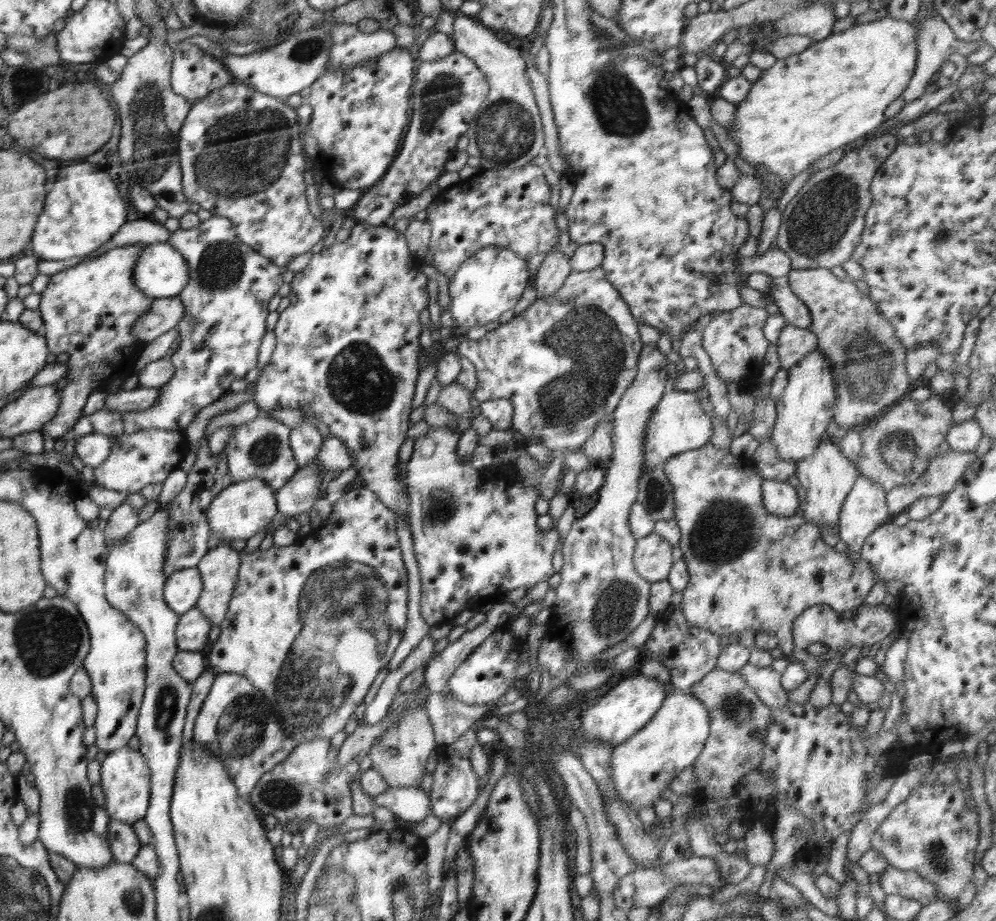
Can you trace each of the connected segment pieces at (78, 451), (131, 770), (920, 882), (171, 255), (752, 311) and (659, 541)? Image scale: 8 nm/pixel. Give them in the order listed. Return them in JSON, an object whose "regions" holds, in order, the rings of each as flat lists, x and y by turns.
{"regions":[[[104,433,90,434,77,438,74,446,76,458,79,458,85,466,90,466,96,469,101,466,110,455,112,448,111,435]],[[122,747,107,753,100,766,102,787,105,796,105,809,114,820,131,824,143,819,147,814,151,790,151,770,147,757,139,750]],[[888,865,880,877,880,886,886,894,898,894,898,896,905,896,919,901,920,898,926,896,933,899,936,896,936,886,932,882,928,882,925,878,922,878,920,874,914,871,898,870,893,865]],[[167,242,144,244,133,280,146,296,154,299,173,297,188,283,187,267,184,256]],[[743,303,738,308,719,313,702,332,702,347,710,355,716,374,728,384,742,384,748,376,757,375,763,367,770,341,762,332,770,314,764,308]],[[650,534,636,542,632,562,636,572,653,583,664,580,673,565,672,546,656,534]]]}

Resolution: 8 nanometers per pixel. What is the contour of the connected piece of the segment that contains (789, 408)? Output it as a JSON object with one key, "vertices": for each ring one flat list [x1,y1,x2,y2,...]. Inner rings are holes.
{"vertices":[[818,348,798,360,798,364,790,368,787,374,787,384,776,403,776,420,768,440,776,446,779,460,796,463,812,456,820,442,827,439,825,432,834,416,836,404,836,380,832,364,826,360,826,356,822,356]]}

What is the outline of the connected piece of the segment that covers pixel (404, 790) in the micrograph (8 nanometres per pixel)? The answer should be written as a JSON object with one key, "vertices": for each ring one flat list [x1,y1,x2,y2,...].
{"vertices":[[420,786,388,788,370,798,371,802,387,807,396,817,410,823,422,823,432,812,431,796]]}

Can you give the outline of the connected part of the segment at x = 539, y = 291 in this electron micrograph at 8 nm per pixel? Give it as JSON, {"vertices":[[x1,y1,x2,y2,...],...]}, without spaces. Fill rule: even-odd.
{"vertices":[[559,244,555,248,546,252,546,258,542,262,540,269,536,274,536,294,537,298,552,298,552,294,562,288,562,282,572,272,569,259,564,258,564,252]]}

